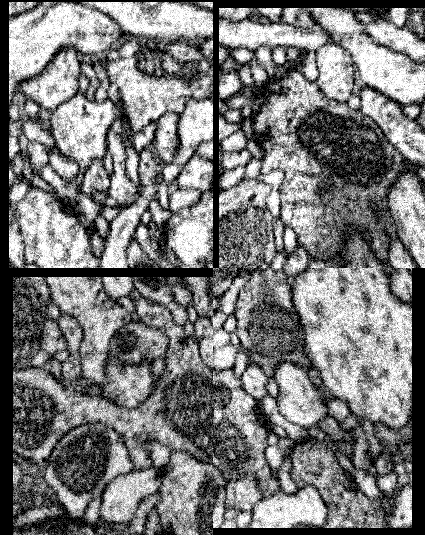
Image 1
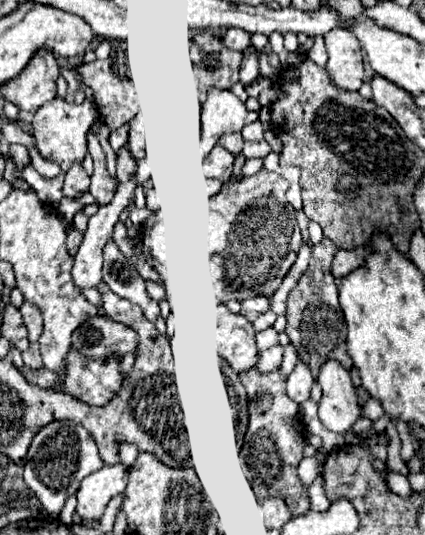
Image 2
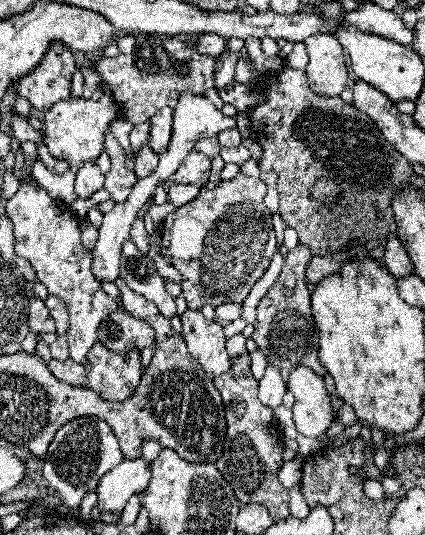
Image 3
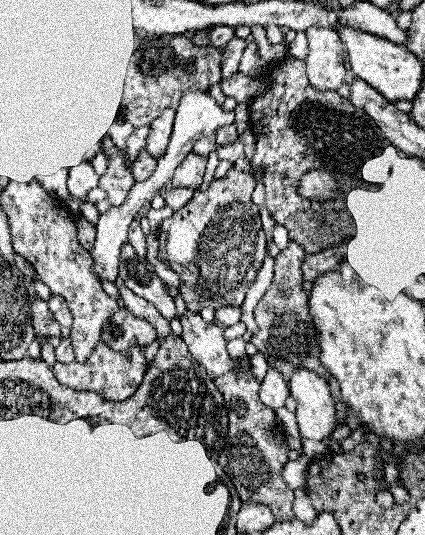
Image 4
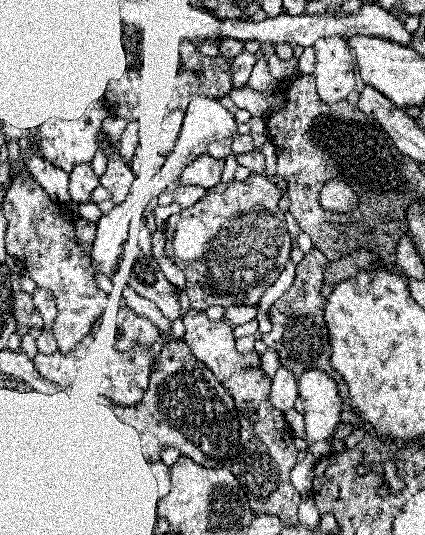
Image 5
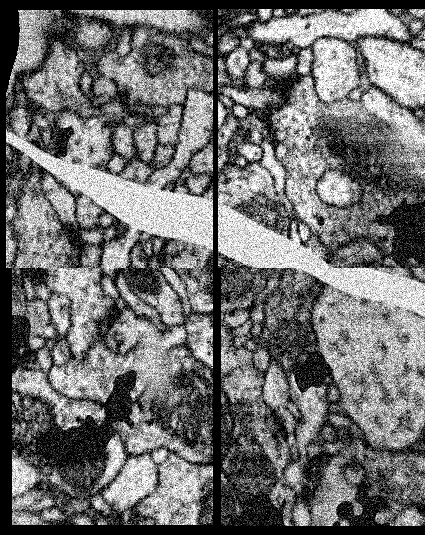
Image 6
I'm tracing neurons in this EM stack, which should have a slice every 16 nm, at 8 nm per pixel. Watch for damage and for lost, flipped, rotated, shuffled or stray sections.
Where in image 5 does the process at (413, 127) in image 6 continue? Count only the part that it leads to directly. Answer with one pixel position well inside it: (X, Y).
(410, 138)

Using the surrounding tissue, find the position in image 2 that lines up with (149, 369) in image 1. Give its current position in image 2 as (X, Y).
(115, 366)

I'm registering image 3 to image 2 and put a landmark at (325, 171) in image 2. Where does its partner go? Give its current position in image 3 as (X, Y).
(304, 176)

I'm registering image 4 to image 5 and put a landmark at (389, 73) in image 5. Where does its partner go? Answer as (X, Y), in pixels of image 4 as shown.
(381, 70)

